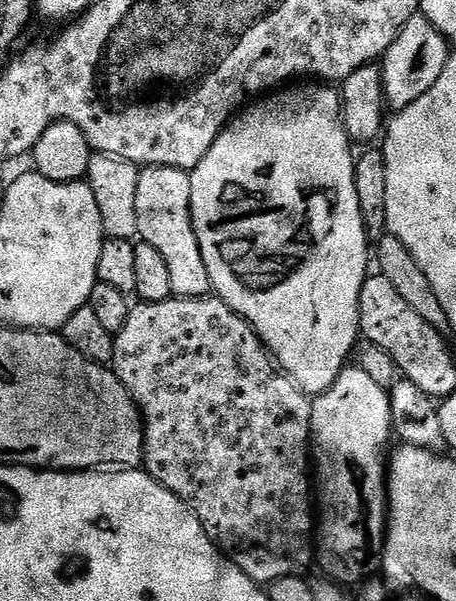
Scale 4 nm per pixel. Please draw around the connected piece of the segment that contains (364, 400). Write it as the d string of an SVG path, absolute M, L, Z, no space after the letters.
M344 368L340 370L337 380L321 394L314 395L311 404L311 449L313 455L313 470L317 475L317 566L328 579L340 584L359 582L370 579L371 573L380 569L383 560L383 539L387 533L387 467L389 465L389 449L387 445L393 442L393 423L391 420L391 395L384 387L379 386L367 375L357 368Z

